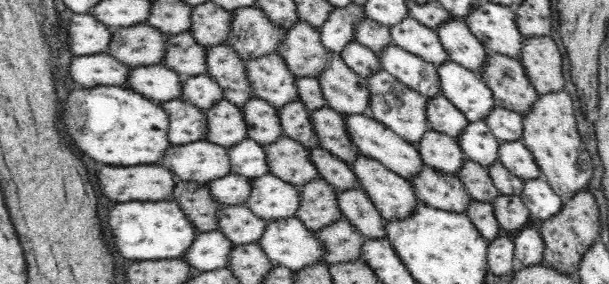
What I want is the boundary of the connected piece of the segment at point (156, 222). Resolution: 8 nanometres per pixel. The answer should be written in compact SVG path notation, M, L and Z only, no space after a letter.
M172 198L159 201L129 200L110 203L107 222L115 240L115 246L123 258L132 261L161 260L183 257L199 233L189 223L181 205Z

